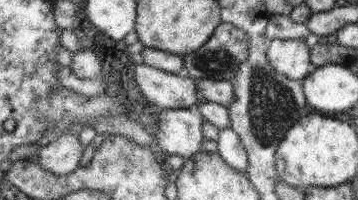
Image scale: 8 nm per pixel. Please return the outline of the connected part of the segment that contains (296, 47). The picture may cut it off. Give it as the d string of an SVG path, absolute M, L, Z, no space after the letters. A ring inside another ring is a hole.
M273 39L266 48L268 63L278 75L301 81L310 73L310 50L304 39Z

